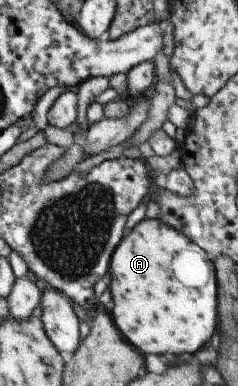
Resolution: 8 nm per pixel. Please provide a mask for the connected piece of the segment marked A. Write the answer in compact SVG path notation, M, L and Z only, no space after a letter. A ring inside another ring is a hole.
M159 218L142 219L126 231L110 255L106 274L109 280L107 289L113 303L108 313L121 335L141 355L194 353L214 335L217 285L212 260L186 235L168 227Z

